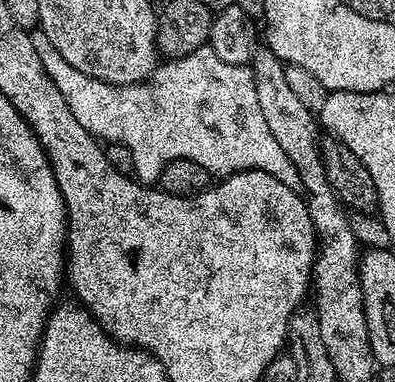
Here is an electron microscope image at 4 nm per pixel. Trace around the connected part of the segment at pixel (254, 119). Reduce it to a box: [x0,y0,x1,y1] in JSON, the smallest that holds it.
[31,31,300,188]

